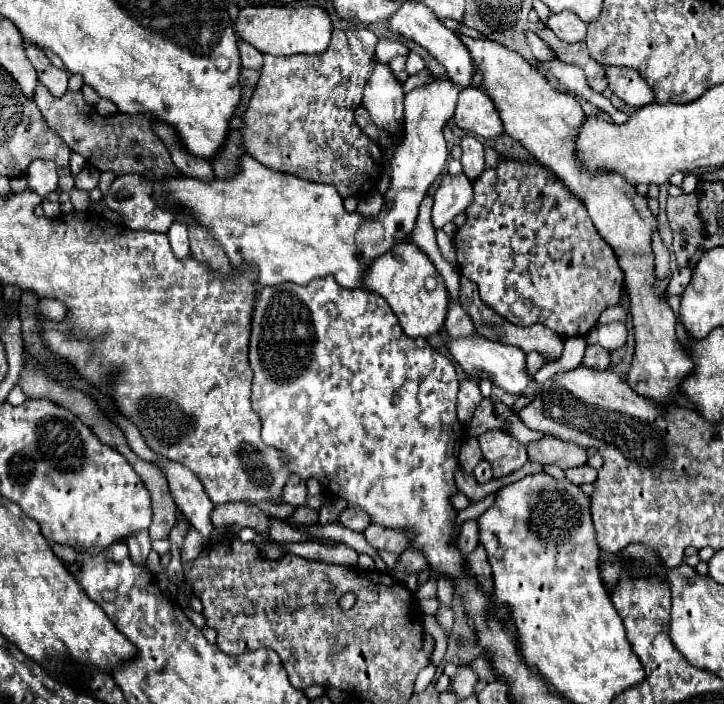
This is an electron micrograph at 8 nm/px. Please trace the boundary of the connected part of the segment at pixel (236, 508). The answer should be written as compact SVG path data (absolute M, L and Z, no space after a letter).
M244 502L216 506L212 512L212 522L216 528L242 530L242 528L250 526L258 534L268 534L268 514L258 508L246 506Z

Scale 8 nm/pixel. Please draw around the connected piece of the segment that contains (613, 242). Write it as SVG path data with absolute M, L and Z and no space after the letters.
M458 34L458 38L468 48L474 66L482 76L482 90L496 104L506 134L528 148L528 152L544 166L552 168L570 188L570 192L586 204L598 234L604 236L620 258L620 268L624 270L626 288L630 290L632 298L632 322L636 336L636 352L628 374L628 384L638 394L648 396L658 404L668 404L672 396L680 392L680 380L690 374L692 360L686 356L676 338L676 316L672 308L658 298L652 286L654 256L650 248L650 234L656 228L656 218L650 214L646 198L638 196L636 188L632 184L624 184L620 176L588 176L588 172L576 164L572 156L572 140L584 112L570 94L550 86L550 82L540 76L518 52L512 52L494 40L474 40L464 34Z

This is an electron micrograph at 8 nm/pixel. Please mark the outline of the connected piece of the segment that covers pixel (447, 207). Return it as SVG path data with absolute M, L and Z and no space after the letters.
M446 174L446 178L442 180L440 188L434 194L434 208L432 208L434 226L442 228L446 222L466 212L472 200L474 200L474 190L470 178L466 174L460 176Z

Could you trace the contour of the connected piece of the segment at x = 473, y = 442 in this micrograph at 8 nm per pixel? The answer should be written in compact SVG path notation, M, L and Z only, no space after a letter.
M470 437L464 441L460 450L460 462L466 472L472 472L474 466L483 458L477 438Z

